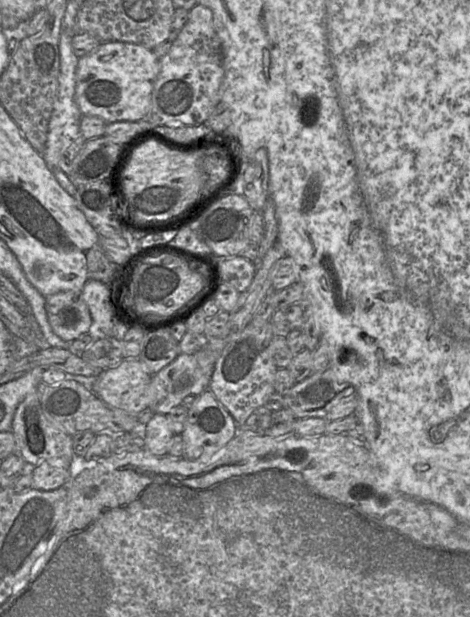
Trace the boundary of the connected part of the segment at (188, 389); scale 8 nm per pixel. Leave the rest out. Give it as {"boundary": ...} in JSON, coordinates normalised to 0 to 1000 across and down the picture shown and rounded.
{"boundary":[[[383,572],[360,592],[323,608],[315,665],[355,671],[385,656],[400,640],[421,642],[445,630],[447,616],[449,608],[423,593],[417,572]]]}

